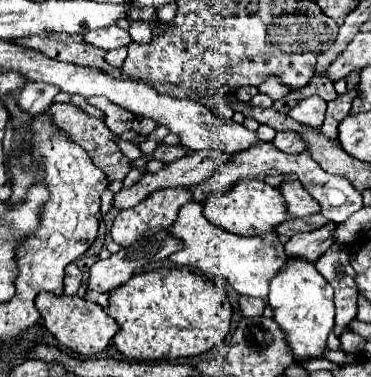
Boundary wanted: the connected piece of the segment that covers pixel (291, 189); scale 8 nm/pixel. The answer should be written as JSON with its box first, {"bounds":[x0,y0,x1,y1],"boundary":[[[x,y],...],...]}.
{"bounds":[280,180,320,216],"boundary":[[[284,180],[280,192],[286,198],[290,216],[312,216],[320,214],[320,204],[302,188],[298,180]]]}

